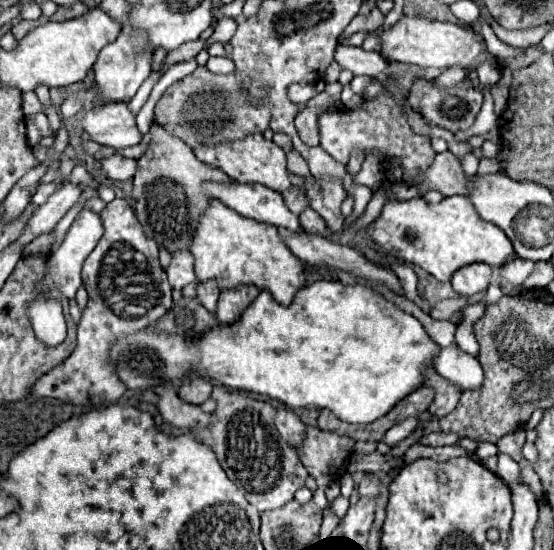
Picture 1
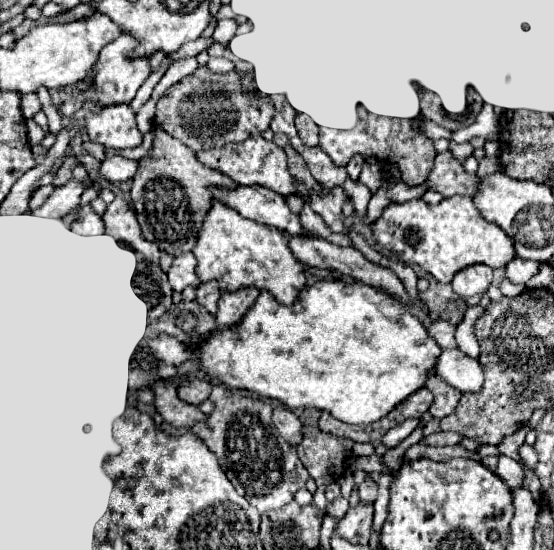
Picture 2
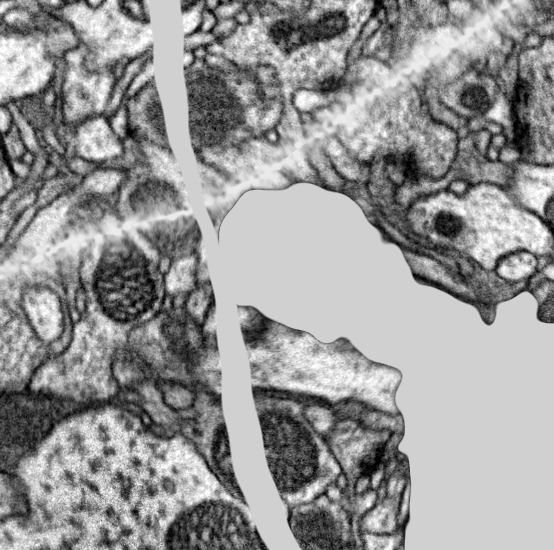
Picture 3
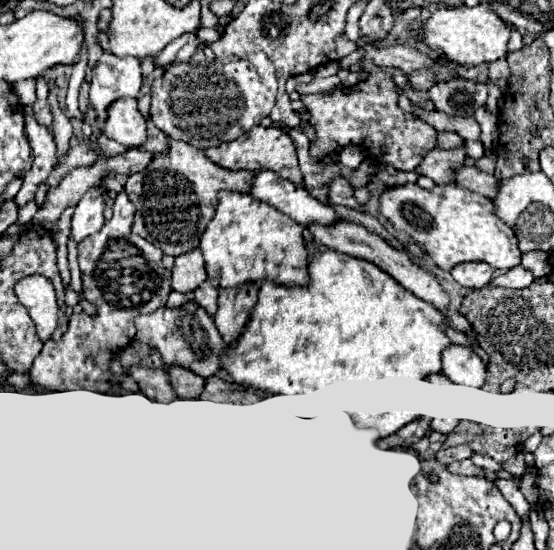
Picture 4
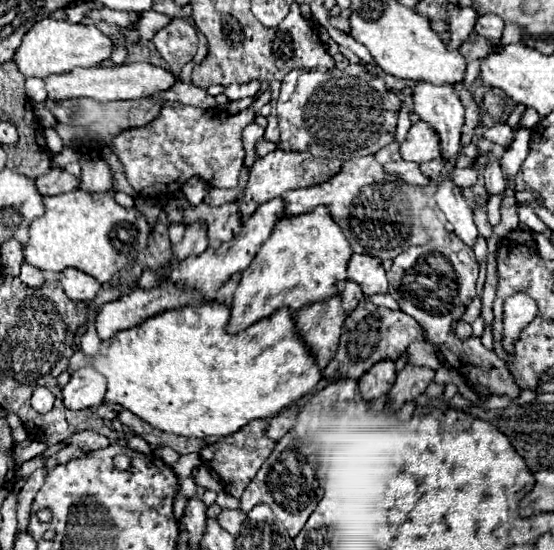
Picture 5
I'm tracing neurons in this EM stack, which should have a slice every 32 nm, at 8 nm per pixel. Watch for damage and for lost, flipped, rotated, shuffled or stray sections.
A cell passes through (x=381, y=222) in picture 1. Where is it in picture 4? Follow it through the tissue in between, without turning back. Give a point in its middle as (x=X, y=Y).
(x=459, y=226)

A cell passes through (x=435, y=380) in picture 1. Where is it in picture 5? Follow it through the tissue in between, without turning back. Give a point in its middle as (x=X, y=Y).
(x=106, y=412)

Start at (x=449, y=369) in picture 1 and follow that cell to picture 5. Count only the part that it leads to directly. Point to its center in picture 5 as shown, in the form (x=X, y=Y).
(x=86, y=388)

